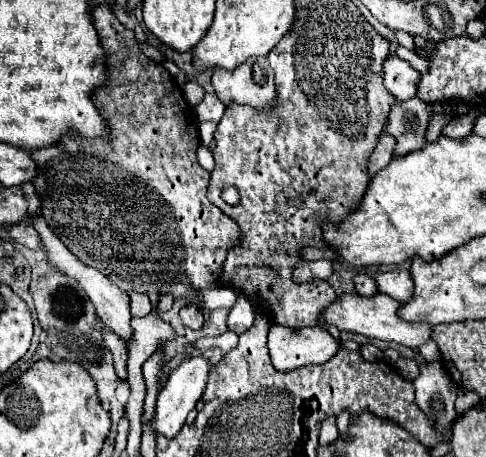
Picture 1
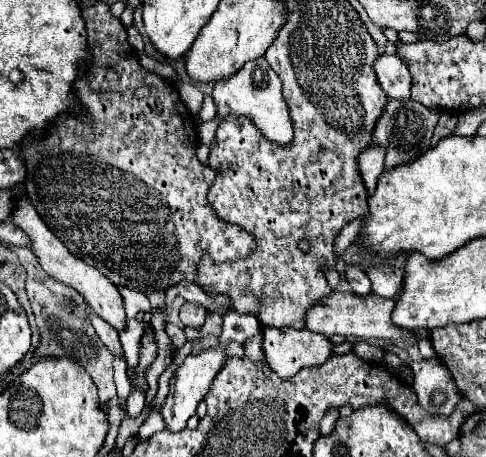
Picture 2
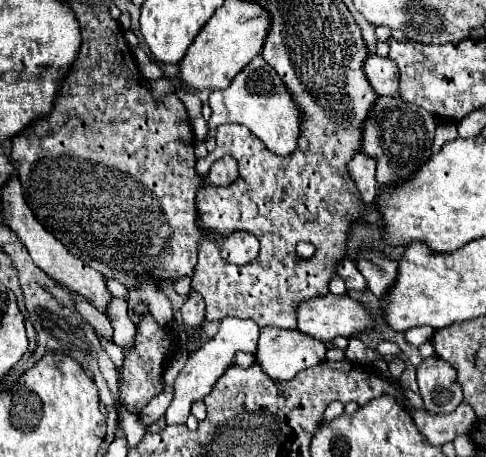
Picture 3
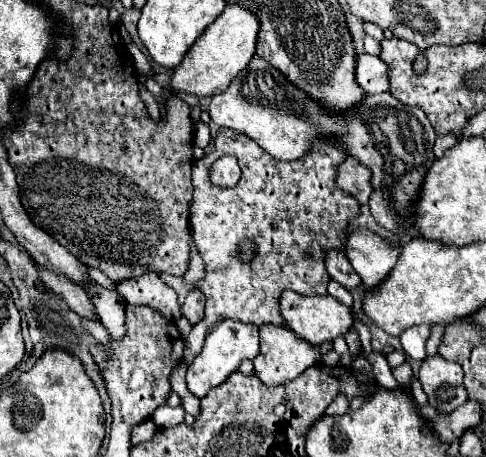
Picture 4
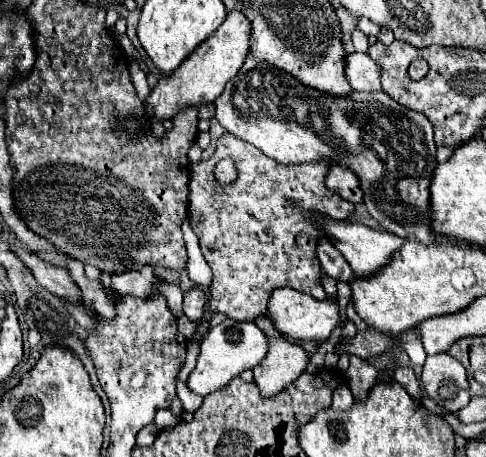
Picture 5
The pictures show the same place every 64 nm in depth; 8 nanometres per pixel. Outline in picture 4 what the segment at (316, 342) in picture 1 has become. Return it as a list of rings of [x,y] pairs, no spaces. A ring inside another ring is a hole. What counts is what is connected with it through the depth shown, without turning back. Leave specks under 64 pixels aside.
[[[262,324],[260,326],[260,344],[262,344],[262,348],[260,348],[262,352],[256,358],[254,368],[256,368],[256,376],[262,380],[264,386],[280,386],[290,380],[296,380],[306,368],[316,366],[320,360],[318,348],[304,344],[304,340],[292,336],[292,332],[288,332],[288,328],[284,328],[284,326]]]

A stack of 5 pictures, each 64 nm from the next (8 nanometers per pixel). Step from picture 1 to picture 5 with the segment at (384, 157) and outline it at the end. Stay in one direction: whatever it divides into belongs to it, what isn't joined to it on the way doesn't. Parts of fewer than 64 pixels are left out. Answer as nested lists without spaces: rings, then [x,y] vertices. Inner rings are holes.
[[[330,166],[326,180],[324,180],[326,188],[336,192],[338,196],[342,196],[348,202],[362,202],[362,192],[358,186],[358,180],[352,172],[348,172],[348,168],[340,168],[340,166]]]

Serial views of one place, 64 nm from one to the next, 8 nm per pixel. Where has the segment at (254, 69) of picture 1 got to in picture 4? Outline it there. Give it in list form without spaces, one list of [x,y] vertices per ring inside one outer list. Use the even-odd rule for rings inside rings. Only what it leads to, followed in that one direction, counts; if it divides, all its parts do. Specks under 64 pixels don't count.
[[[254,56],[248,68],[230,82],[226,92],[212,96],[210,118],[222,128],[248,136],[264,152],[282,162],[304,158],[320,138],[334,140],[344,146],[350,158],[356,158],[372,172],[368,206],[374,220],[394,234],[414,228],[414,206],[420,200],[426,172],[436,160],[432,152],[436,136],[420,108],[404,106],[390,94],[374,94],[364,96],[360,104],[338,114],[292,84],[266,60]]]

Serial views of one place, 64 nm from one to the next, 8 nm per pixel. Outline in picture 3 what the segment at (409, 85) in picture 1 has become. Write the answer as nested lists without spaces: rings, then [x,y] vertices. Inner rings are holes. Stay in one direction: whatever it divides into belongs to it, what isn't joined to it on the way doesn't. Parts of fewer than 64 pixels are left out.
[[[370,54],[364,60],[364,74],[372,90],[380,96],[398,96],[398,68],[388,58]]]

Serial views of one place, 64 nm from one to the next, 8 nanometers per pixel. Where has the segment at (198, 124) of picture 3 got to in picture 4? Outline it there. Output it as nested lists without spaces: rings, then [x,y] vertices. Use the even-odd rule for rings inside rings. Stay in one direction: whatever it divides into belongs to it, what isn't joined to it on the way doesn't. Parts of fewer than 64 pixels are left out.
[[[199,120],[195,123],[194,128],[196,129],[194,132],[194,144],[198,147],[205,148],[211,140],[209,126]]]

